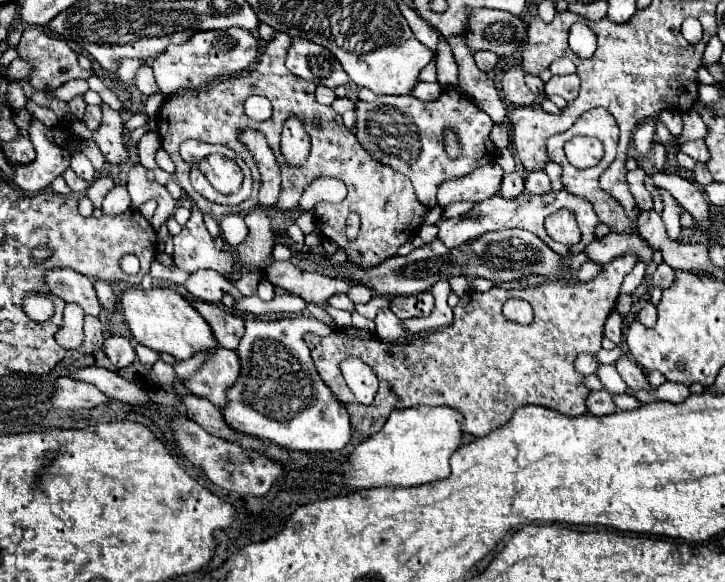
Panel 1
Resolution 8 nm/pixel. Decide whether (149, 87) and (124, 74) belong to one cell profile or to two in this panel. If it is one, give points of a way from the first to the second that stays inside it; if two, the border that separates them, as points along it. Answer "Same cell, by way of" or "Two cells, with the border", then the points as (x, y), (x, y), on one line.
Two cells, with the border (133, 87), (137, 69), (139, 69), (139, 67), (141, 67), (141, 65), (144, 65), (146, 62)

